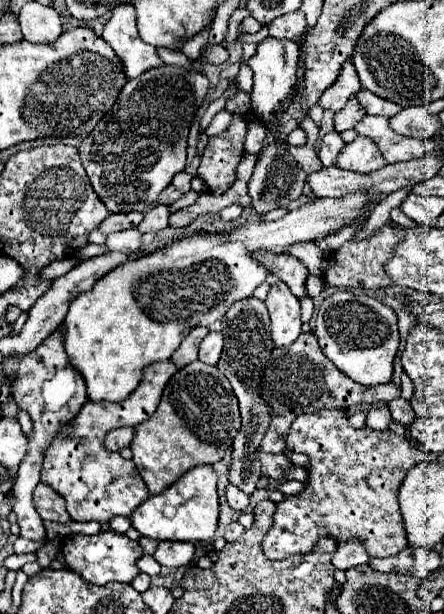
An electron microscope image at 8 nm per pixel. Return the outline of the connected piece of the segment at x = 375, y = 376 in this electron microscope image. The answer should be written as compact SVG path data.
M335 292L327 296L319 308L319 314L315 318L315 336L319 338L319 346L323 354L351 380L363 384L363 386L377 386L391 380L393 374L393 360L399 348L399 330L397 330L397 314L379 302L373 296L367 294L355 294L355 292Z

